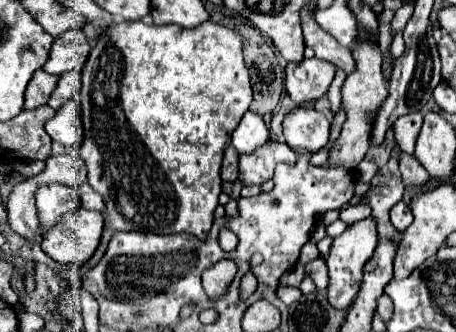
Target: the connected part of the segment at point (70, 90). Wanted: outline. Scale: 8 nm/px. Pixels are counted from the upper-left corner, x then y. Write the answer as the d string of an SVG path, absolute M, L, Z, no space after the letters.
M65 72L59 82L57 82L57 88L53 90L51 98L49 98L49 106L53 110L59 110L67 100L71 98L77 98L79 96L79 90L81 90L81 74L79 72Z

